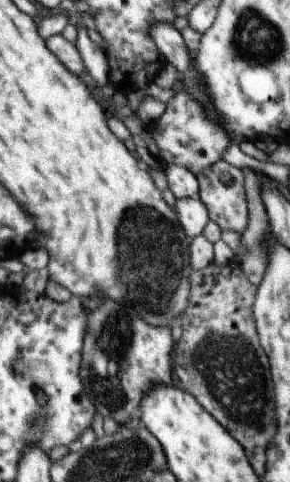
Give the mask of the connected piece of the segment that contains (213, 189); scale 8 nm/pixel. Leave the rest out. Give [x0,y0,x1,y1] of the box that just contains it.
[194,159,248,234]

